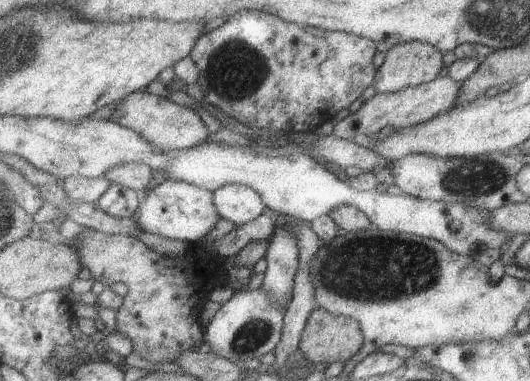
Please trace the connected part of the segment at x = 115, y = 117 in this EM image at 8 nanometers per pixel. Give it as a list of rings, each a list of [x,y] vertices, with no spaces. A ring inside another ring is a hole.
[[[141,90],[128,95],[119,105],[116,105],[110,119],[115,123],[120,123],[121,127],[125,126],[137,131],[139,135],[145,136],[149,143],[159,145],[167,151],[169,149],[189,149],[204,144],[211,135],[211,131],[207,129],[207,125],[203,123],[197,110],[173,103],[167,97]]]

